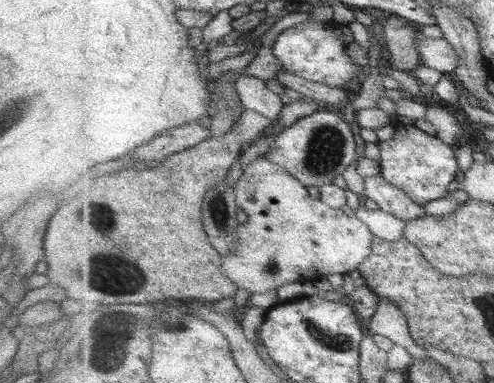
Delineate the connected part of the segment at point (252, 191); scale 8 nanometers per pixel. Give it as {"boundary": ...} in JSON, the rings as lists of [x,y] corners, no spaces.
{"boundary":[[[258,157],[244,167],[235,192],[249,220],[241,225],[238,248],[223,256],[224,269],[251,294],[268,293],[294,281],[350,274],[374,253],[376,235],[367,223],[314,199],[304,183],[278,162]]]}

